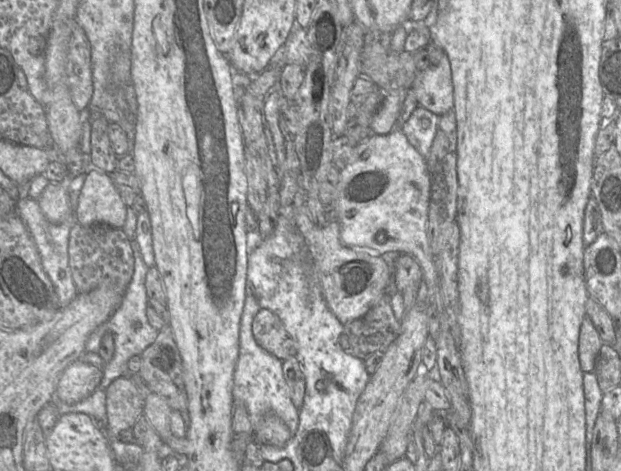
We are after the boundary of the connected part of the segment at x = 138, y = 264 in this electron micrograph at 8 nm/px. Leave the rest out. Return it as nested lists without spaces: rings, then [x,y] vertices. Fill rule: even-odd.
[[[134,237],[131,239],[131,245],[134,256],[132,280],[125,290],[119,307],[111,315],[109,320],[96,328],[85,344],[85,350],[93,352],[101,345],[105,333],[112,332],[114,335],[114,354],[112,359],[105,364],[102,372],[100,387],[103,389],[107,388],[116,378],[126,375],[128,373],[129,359],[134,355],[140,355],[147,346],[153,343],[158,334],[158,330],[149,324],[146,315],[148,297],[146,293],[145,279],[148,267],[144,262],[138,242]]]

